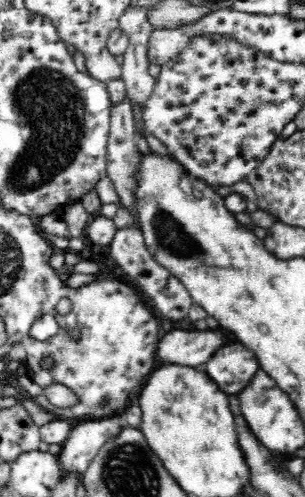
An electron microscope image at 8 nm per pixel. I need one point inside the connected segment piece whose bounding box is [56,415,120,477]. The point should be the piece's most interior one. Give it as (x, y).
(85, 439)

